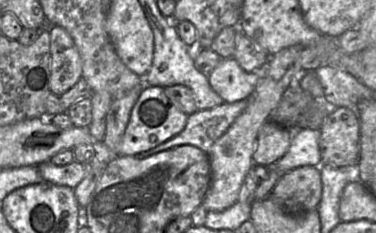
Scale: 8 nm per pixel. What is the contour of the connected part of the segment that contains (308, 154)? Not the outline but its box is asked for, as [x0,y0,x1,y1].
[267,129,324,175]

